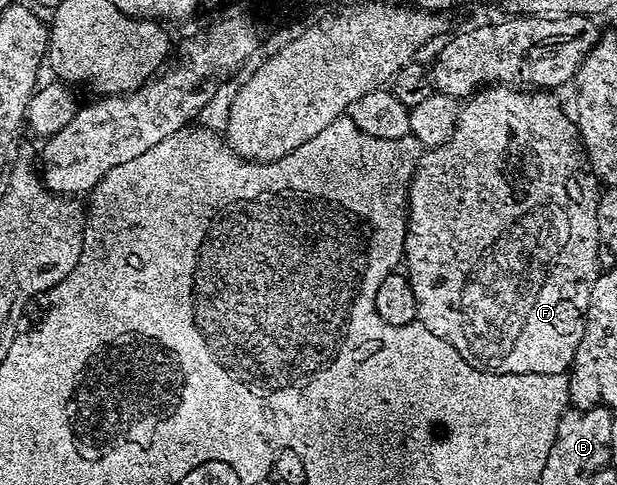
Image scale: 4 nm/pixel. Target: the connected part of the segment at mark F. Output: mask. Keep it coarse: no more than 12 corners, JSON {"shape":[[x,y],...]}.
{"shape":[[543,88],[460,105],[407,187],[417,320],[567,374],[599,179]]}

